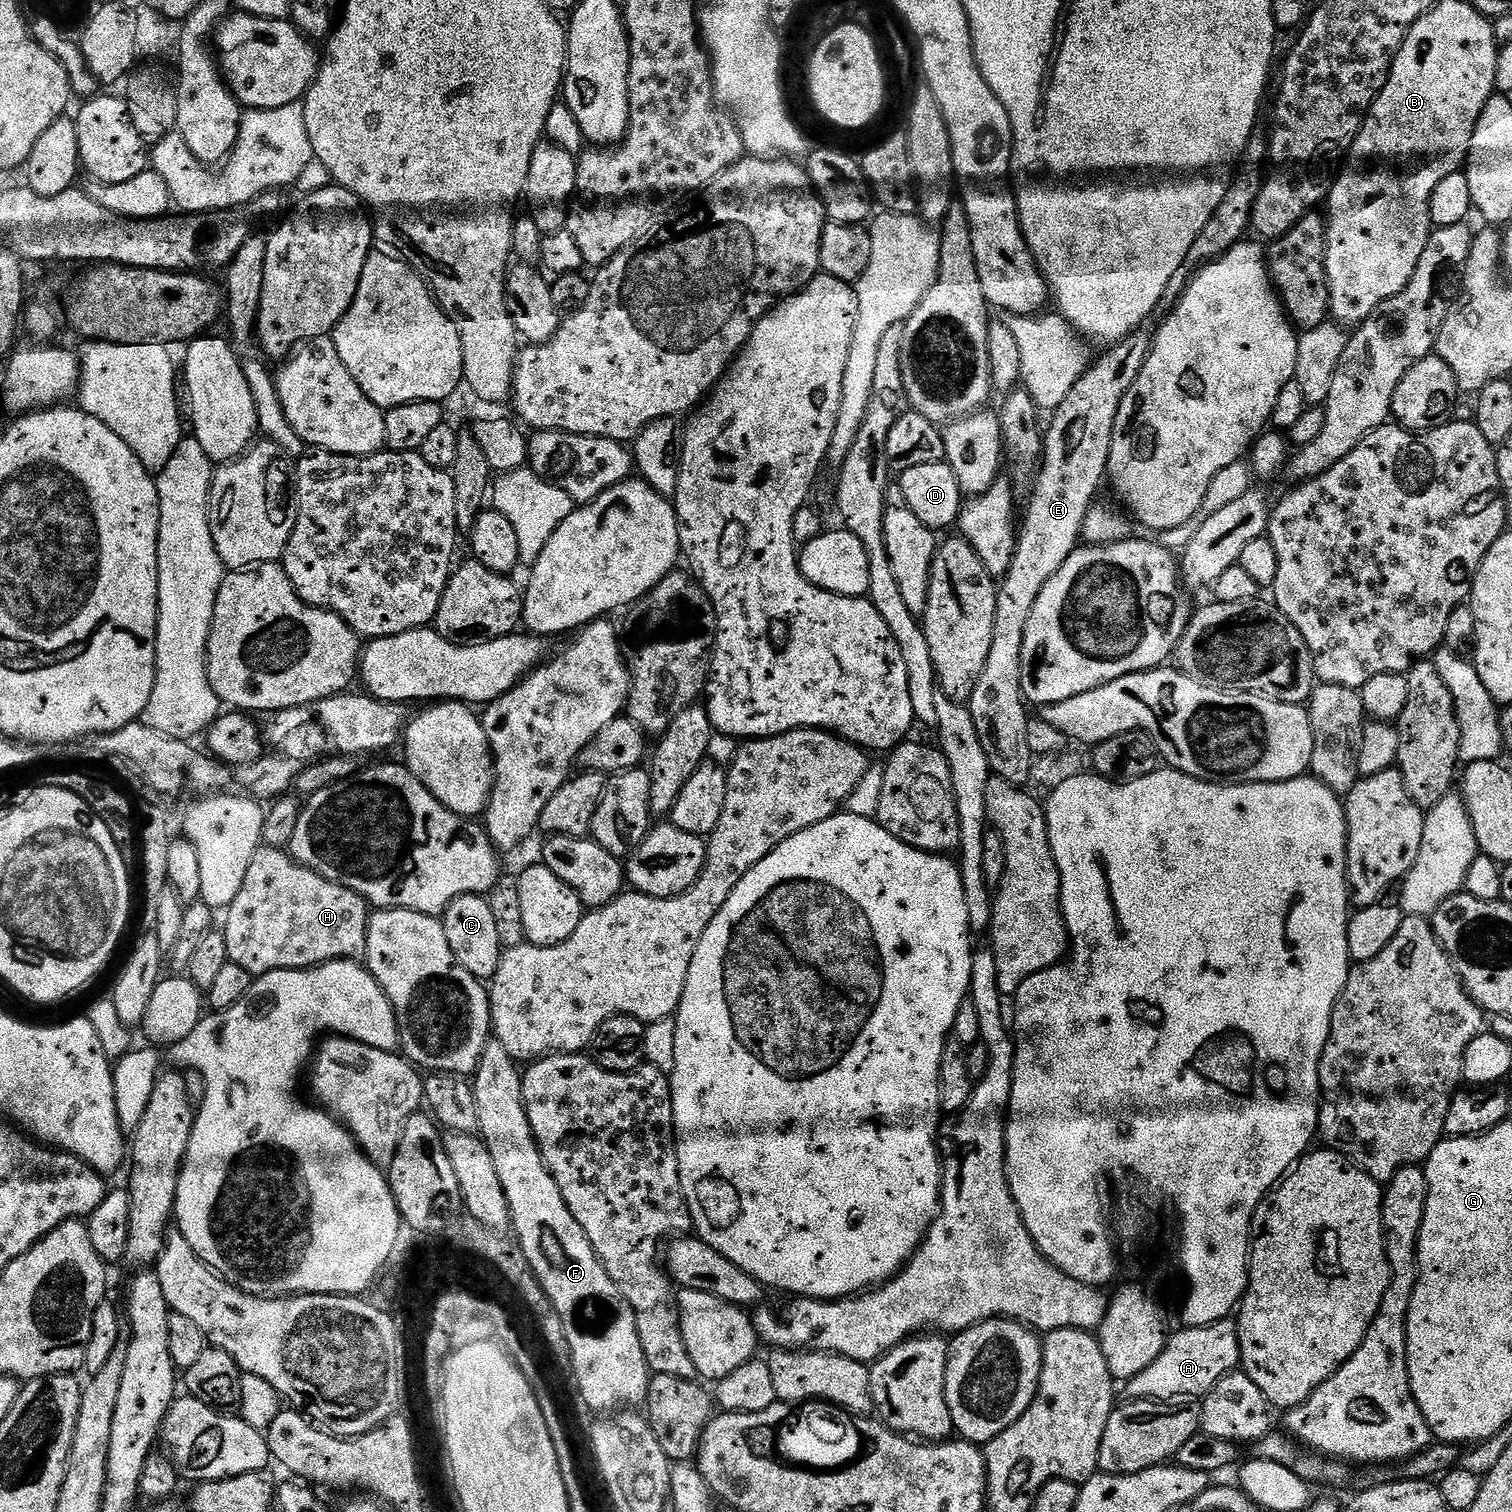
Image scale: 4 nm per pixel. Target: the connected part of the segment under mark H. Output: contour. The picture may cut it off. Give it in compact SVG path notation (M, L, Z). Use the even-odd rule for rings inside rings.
M261 847L246 870L242 890L238 898L226 910L228 916L222 925L226 938L226 950L231 963L242 966L254 978L265 976L274 970L300 970L317 968L332 960L356 960L366 953L366 934L370 905L367 900L337 884L316 876L308 868L301 867L287 851Z

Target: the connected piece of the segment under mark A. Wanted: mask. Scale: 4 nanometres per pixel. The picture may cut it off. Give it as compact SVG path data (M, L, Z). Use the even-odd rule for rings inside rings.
M1231 1319L1220 1320L1201 1328L1181 1327L1180 1332L1172 1332L1164 1345L1162 1354L1142 1374L1130 1382L1132 1396L1142 1400L1170 1402L1190 1396L1203 1398L1223 1376L1241 1367L1240 1343L1236 1325Z

